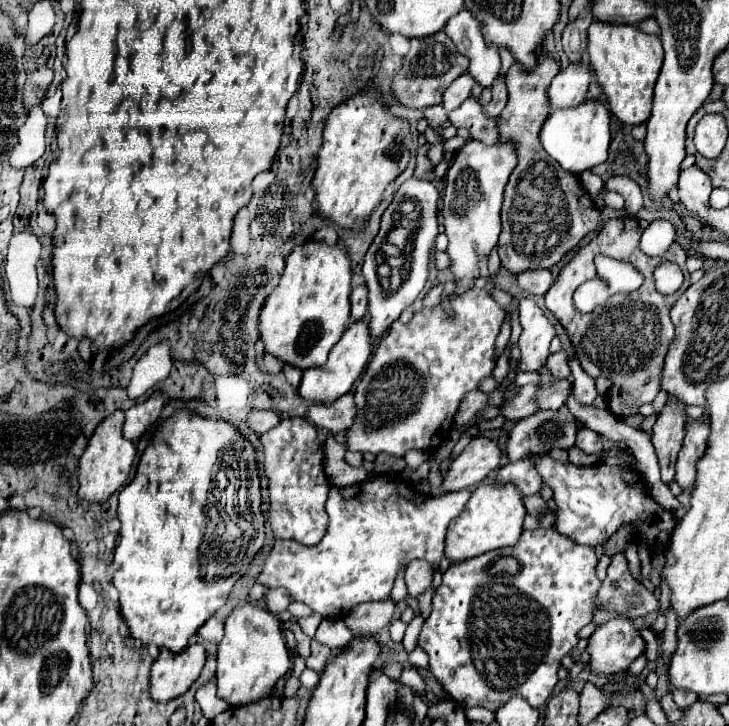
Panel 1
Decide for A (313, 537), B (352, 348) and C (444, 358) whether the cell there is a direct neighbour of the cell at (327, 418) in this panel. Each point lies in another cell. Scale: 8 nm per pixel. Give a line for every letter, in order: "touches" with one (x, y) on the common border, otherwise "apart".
A: touches (311, 423)
B: touches (335, 400)
C: touches (356, 410)

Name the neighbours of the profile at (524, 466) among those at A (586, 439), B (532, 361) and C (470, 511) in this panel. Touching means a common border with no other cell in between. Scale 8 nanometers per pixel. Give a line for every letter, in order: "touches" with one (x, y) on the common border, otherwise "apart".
A: apart
B: apart
C: touches (512, 484)

